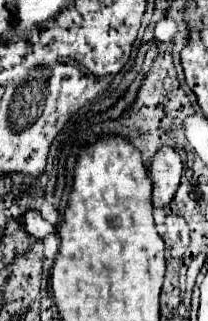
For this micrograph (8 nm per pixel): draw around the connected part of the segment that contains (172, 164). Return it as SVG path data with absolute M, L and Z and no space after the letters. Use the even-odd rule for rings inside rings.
M161 146L149 164L149 176L153 180L153 206L167 206L179 186L179 178L183 172L181 156L171 146Z

